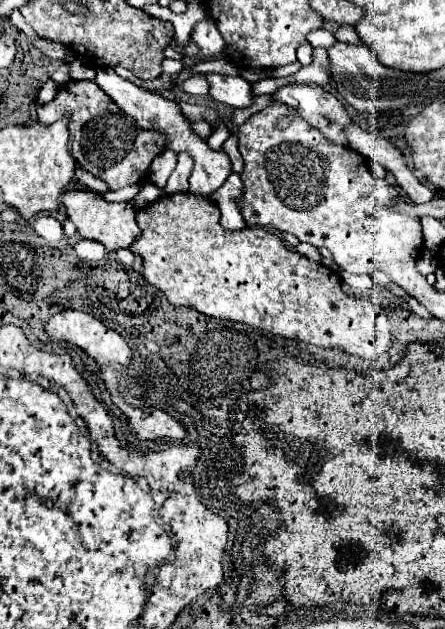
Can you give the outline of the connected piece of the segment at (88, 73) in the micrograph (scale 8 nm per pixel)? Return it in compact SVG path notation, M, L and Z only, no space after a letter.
M80 59L74 60L69 64L70 69L70 77L75 81L79 80L91 80L94 81L96 76L96 69L94 66L90 66L90 64L86 64L86 62L80 61Z

